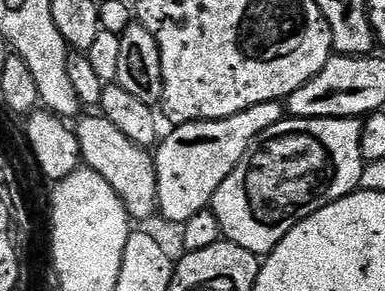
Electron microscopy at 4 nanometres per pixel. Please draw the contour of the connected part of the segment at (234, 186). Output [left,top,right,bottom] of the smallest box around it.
[210,118,366,258]

